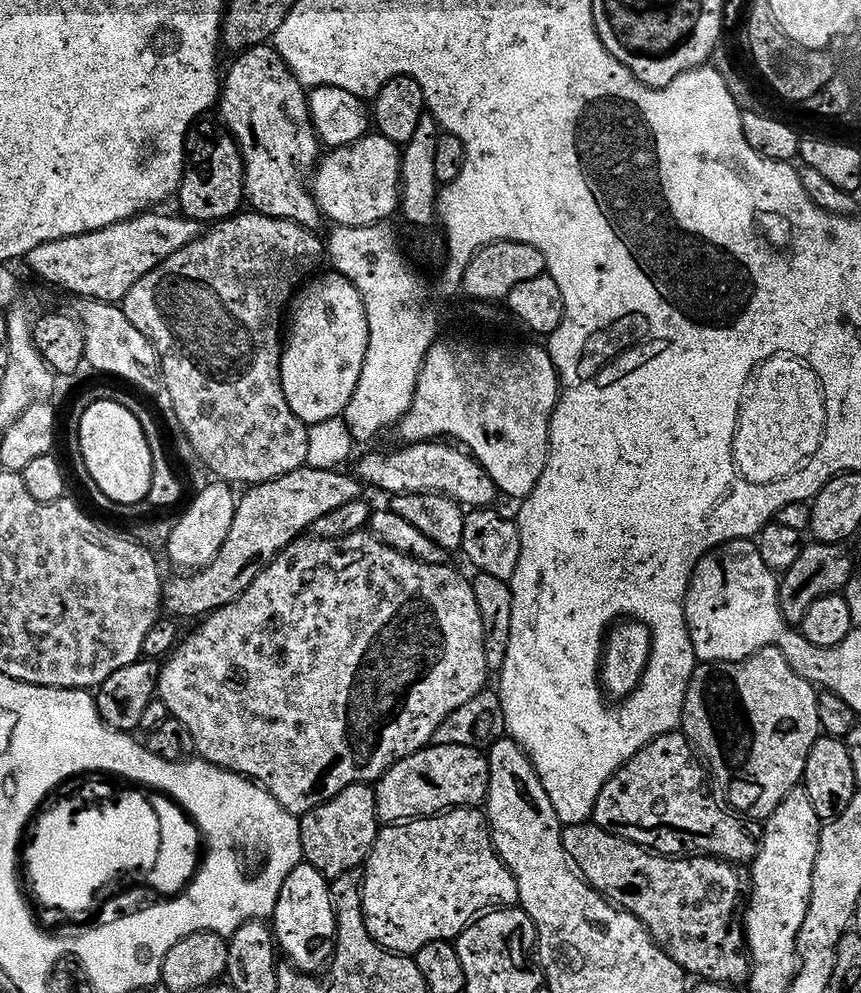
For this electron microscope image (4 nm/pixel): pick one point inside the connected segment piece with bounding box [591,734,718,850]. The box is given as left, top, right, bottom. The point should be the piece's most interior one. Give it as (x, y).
(656, 787)

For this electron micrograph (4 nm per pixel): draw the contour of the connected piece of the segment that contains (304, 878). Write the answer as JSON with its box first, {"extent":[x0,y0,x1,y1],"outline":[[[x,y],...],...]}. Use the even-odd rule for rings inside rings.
{"extent":[274,862,338,968],"outline":[[[301,862],[296,865],[286,878],[280,891],[280,901],[276,903],[274,917],[275,943],[279,951],[292,956],[291,963],[296,968],[301,964],[308,964],[312,956],[316,956],[316,944],[329,936],[331,941],[337,939],[338,908],[334,903],[334,892],[328,889],[329,877],[319,872],[313,864]]]}

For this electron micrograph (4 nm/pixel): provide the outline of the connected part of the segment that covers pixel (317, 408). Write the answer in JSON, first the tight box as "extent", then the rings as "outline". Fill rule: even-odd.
{"extent":[280,275,369,426],"outline":[[[329,275],[308,284],[299,293],[281,354],[280,377],[286,402],[290,402],[290,410],[298,419],[309,426],[343,417],[354,398],[368,353],[369,314],[365,299],[346,277]]]}

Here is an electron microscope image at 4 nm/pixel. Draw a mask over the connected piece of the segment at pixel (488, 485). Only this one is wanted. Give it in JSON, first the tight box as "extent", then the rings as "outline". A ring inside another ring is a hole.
{"extent":[360,442,498,510],"outline":[[[412,442],[408,448],[400,448],[397,452],[392,452],[388,457],[368,456],[360,464],[360,472],[376,488],[381,488],[384,492],[391,494],[426,494],[433,492],[448,496],[461,507],[470,510],[484,510],[498,497],[498,489],[488,471],[477,463],[475,459],[461,449],[443,448],[445,445],[440,442]]]}

